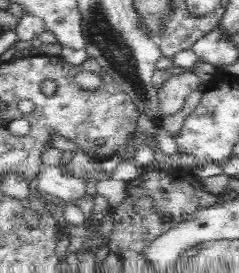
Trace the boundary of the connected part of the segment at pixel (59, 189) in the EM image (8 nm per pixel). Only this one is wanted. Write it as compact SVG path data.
M42 164L36 177L38 194L49 198L69 203L86 195L85 181L73 177L70 172L61 171L60 166Z

